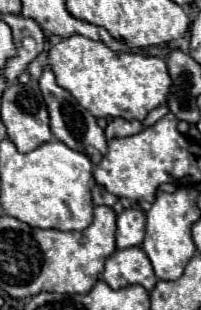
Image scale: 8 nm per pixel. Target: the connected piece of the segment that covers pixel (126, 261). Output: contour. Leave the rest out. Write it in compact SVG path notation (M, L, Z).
M141 247L117 249L105 263L105 271L101 279L111 289L123 289L131 285L143 285L151 291L157 283L153 267Z

